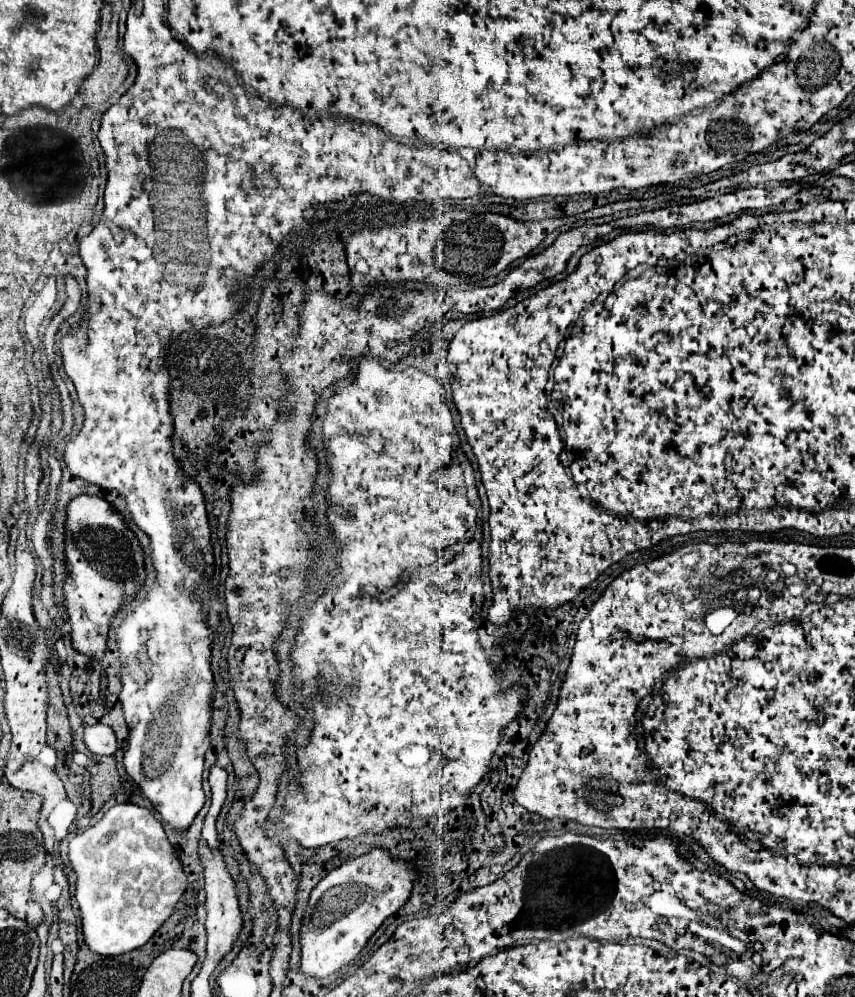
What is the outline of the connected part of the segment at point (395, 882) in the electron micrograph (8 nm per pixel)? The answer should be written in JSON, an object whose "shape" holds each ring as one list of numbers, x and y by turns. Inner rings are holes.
{"shape":[[378,848,356,860,344,862,322,878,310,894,300,926,300,972,306,978,320,980,354,960,380,924,406,904,414,878,416,874,410,864,392,860]]}

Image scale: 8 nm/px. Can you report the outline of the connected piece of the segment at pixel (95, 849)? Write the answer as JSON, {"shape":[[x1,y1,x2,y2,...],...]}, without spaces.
{"shape":[[130,802,112,806,94,826,74,836,68,844,68,858,76,874,74,898,80,906,84,942,100,956,118,956,144,946,172,914,176,902,186,890,186,874,182,872,176,852,166,840,160,820,156,820,150,810]]}

